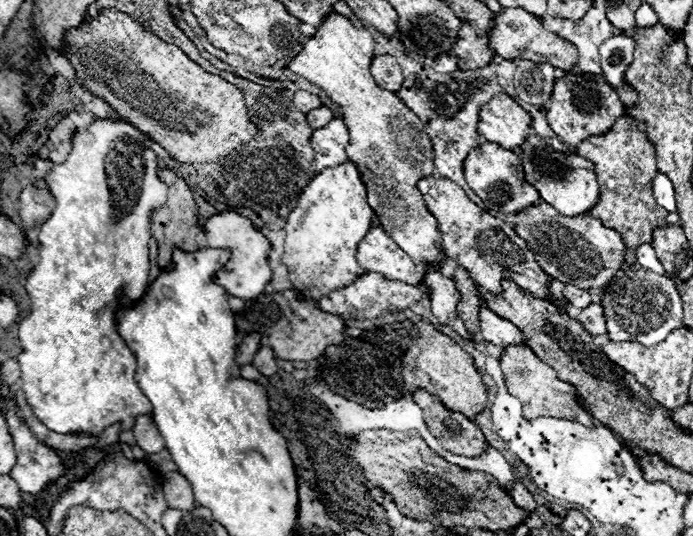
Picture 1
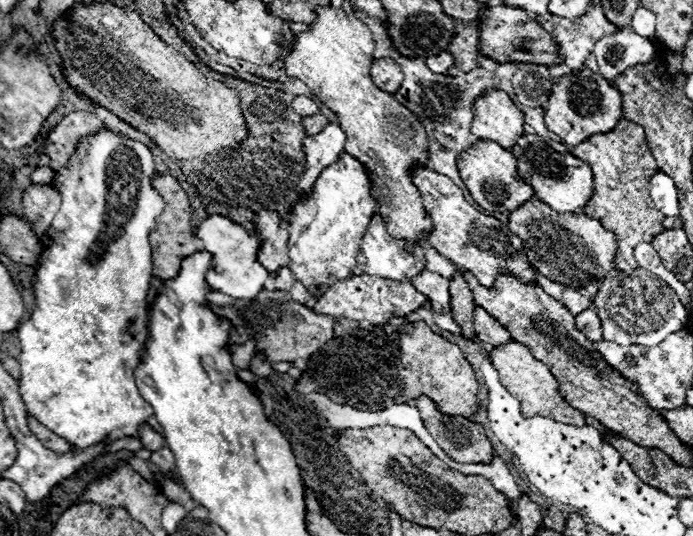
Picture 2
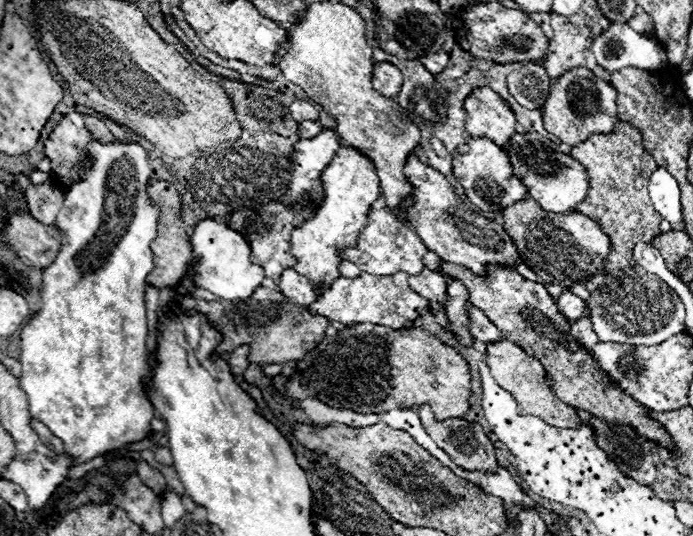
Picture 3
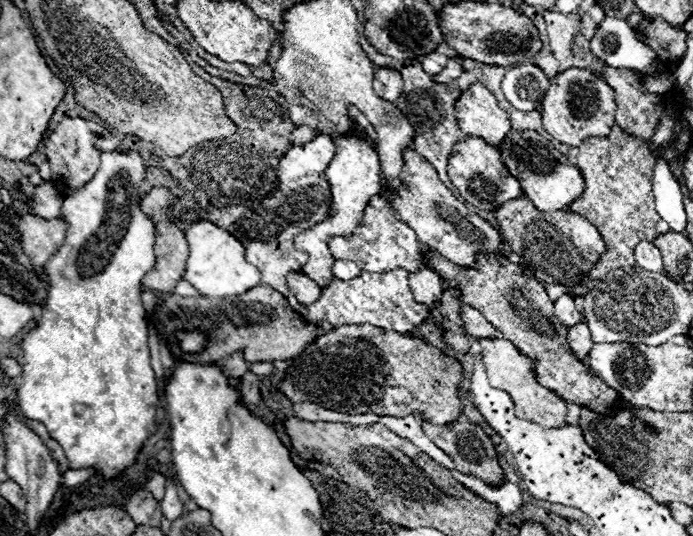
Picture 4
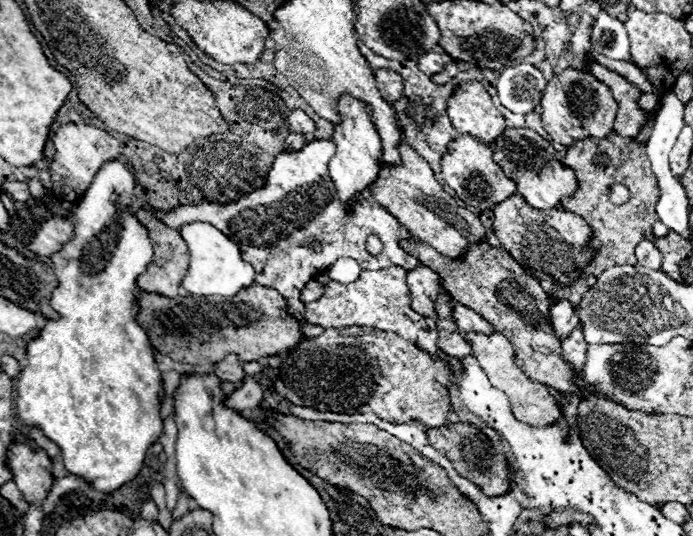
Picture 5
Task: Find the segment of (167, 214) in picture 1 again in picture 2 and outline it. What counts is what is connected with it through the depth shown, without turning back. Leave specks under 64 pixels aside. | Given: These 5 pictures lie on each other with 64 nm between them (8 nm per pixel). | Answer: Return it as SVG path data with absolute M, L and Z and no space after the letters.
M162 176L160 182L156 184L158 190L162 192L166 200L166 208L162 214L156 218L156 228L150 234L150 244L152 244L152 260L154 260L154 276L160 280L174 278L180 270L180 260L184 256L190 256L196 252L196 242L190 240L194 238L194 228L192 228L192 212L190 212L190 200L184 192L184 188L170 176Z

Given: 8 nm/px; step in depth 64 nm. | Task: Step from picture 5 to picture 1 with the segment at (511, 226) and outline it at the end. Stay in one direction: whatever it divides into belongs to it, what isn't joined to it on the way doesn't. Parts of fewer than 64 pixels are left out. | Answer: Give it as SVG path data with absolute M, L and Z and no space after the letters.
M540 202L518 212L514 226L518 236L530 244L538 264L554 280L574 284L578 288L604 288L622 270L626 244L614 228L606 228L598 218L592 216L562 216L550 204Z

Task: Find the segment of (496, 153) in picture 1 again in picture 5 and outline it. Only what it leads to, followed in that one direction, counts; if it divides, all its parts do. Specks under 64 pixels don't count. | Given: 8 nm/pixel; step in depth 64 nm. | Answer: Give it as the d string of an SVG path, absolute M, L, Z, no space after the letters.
M462 134L454 142L450 142L446 156L442 156L442 176L446 184L456 192L460 200L478 210L492 210L496 204L516 194L514 180L510 180L502 172L502 168L494 162L492 156L492 148L482 144L480 140L474 140L470 134Z

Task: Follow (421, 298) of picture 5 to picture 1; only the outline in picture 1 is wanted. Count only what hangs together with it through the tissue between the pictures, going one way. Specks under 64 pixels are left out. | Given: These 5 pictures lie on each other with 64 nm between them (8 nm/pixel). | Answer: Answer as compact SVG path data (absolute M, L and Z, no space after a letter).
M428 270L424 276L424 290L430 294L432 300L432 314L442 322L452 326L464 340L472 340L472 334L466 330L464 322L458 316L458 300L460 292L454 286L452 278L442 276L440 272Z

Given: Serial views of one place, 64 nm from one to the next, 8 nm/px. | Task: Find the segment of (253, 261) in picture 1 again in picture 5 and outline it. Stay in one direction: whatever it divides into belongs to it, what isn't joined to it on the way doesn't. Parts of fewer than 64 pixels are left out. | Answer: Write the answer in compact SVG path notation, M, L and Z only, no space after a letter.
M190 222L180 228L182 238L190 250L188 274L182 280L182 286L196 296L236 296L240 290L254 284L252 264L242 260L240 246L234 244L226 234L206 222Z

